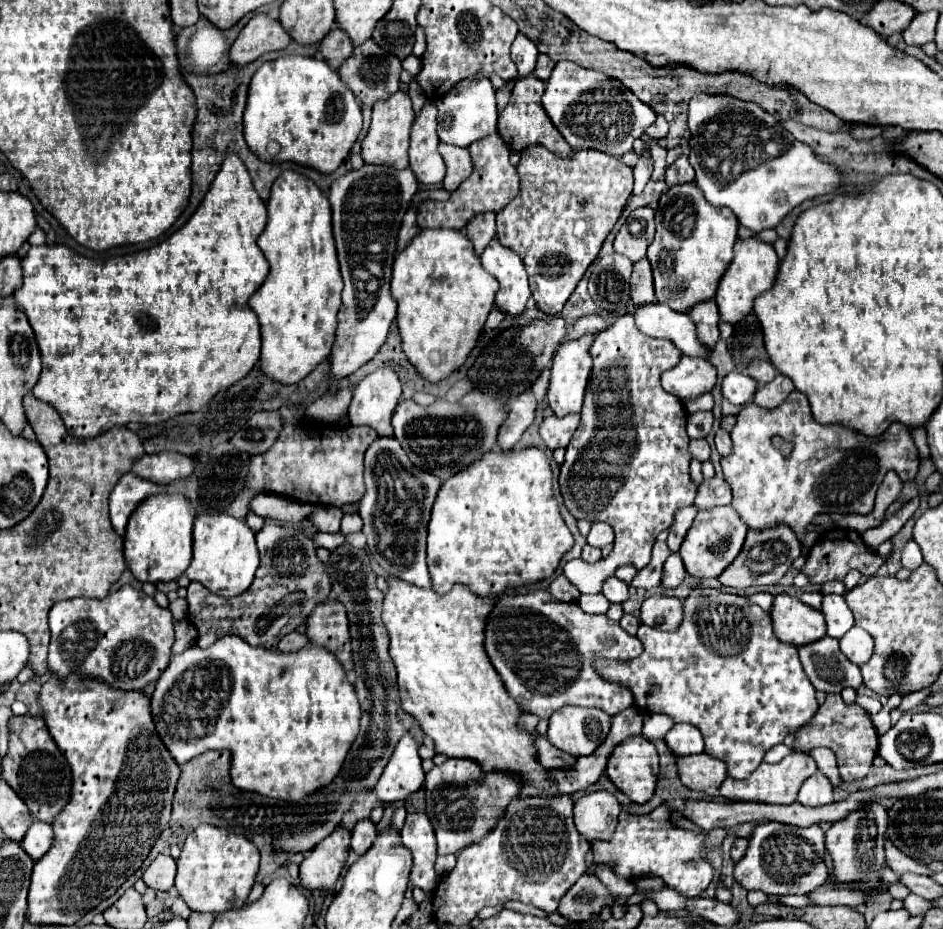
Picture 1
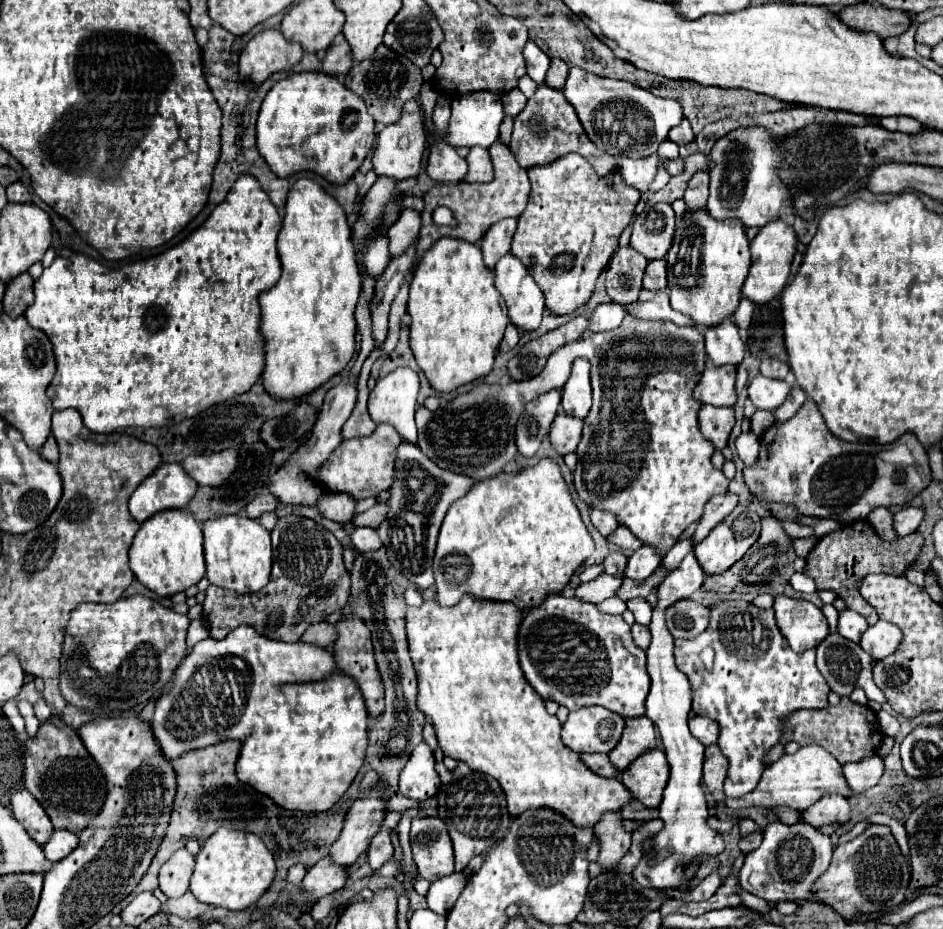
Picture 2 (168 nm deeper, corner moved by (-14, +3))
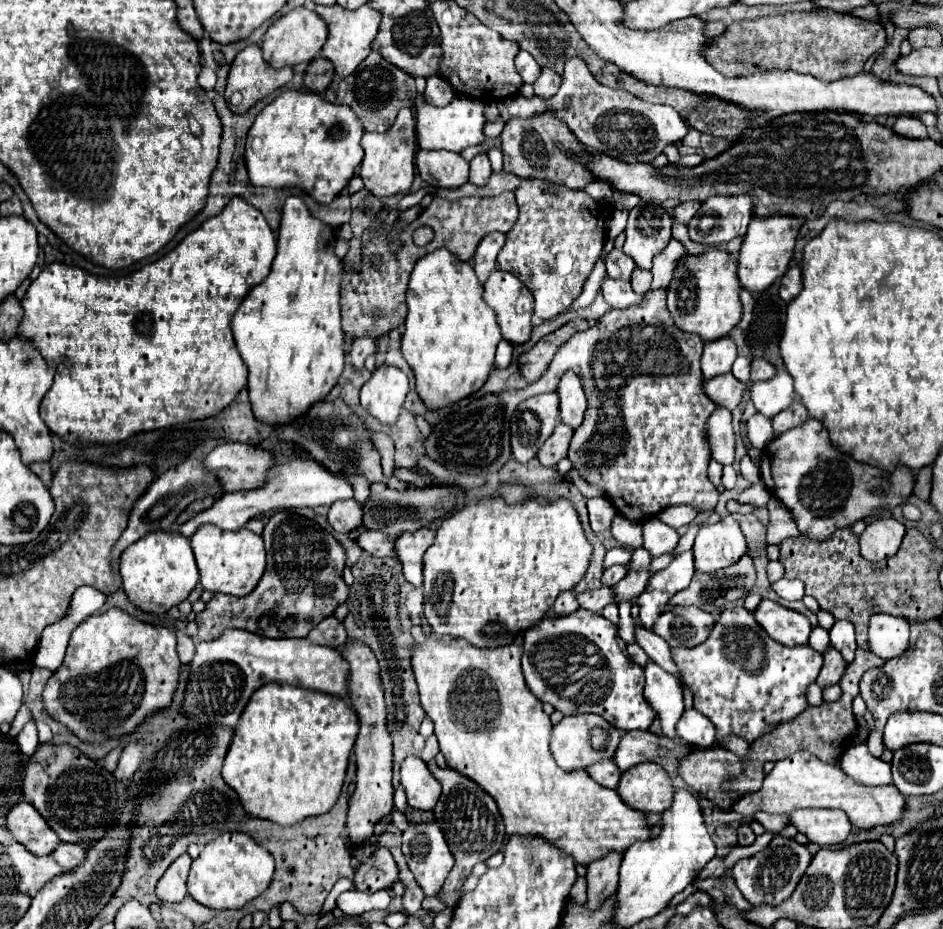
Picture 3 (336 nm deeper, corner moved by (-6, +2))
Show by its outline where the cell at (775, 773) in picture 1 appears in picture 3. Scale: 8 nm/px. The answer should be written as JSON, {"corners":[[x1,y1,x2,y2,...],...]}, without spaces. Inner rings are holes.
{"corners":[[796,751,790,757,784,757,774,763,774,769,764,777,762,789,746,793,732,803,732,811,752,817,756,811,766,813,792,813,796,809,810,807,840,807,852,825,870,829,876,825,888,825,902,817,904,795,894,785,884,787,866,787,852,781,838,765,824,763,816,759,810,751]]}

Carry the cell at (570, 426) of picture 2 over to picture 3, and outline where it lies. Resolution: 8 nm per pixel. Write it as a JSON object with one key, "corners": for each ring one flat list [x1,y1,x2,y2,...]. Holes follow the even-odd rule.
{"corners":[[558,423,556,429,554,429,554,433,550,435,550,439,548,439,548,441,540,447,540,451,538,451,540,463,542,463,544,467,556,467,556,463,566,457,572,435,574,435,574,431,572,431,568,425]]}

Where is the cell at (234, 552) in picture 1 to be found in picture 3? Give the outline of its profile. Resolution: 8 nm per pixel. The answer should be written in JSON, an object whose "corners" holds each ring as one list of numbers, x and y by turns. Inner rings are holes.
{"corners":[[202,525,190,537,190,545,200,571,200,585,212,593,228,593,244,597,258,585,266,569,266,551,262,537,246,527,236,531,224,531,216,525]]}

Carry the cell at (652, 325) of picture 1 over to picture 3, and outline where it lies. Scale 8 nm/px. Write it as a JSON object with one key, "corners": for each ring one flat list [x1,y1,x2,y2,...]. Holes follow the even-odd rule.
{"corners":[[604,277,602,287,600,287,604,299,608,301,608,305,612,309,624,309,624,307,638,307,644,301,644,295,632,291,628,281,620,281,620,279,610,279]]}

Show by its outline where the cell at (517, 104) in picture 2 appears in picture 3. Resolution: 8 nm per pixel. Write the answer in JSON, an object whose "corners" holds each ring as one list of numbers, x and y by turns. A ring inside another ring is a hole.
{"corners":[[498,117,496,121,488,121,484,125,484,133,490,137,490,139,496,139,500,133,502,133,502,127,504,127,504,119]]}

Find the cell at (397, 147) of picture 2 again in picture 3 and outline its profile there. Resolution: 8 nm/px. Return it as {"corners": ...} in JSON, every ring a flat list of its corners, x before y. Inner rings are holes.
{"corners":[[402,107,398,111,398,117,394,125,386,133,364,133,362,137,362,149,364,149,364,161,360,165,360,177,366,185,366,189,378,197,406,193,412,187,414,181,414,155,418,151,416,143,416,121,410,107]]}

